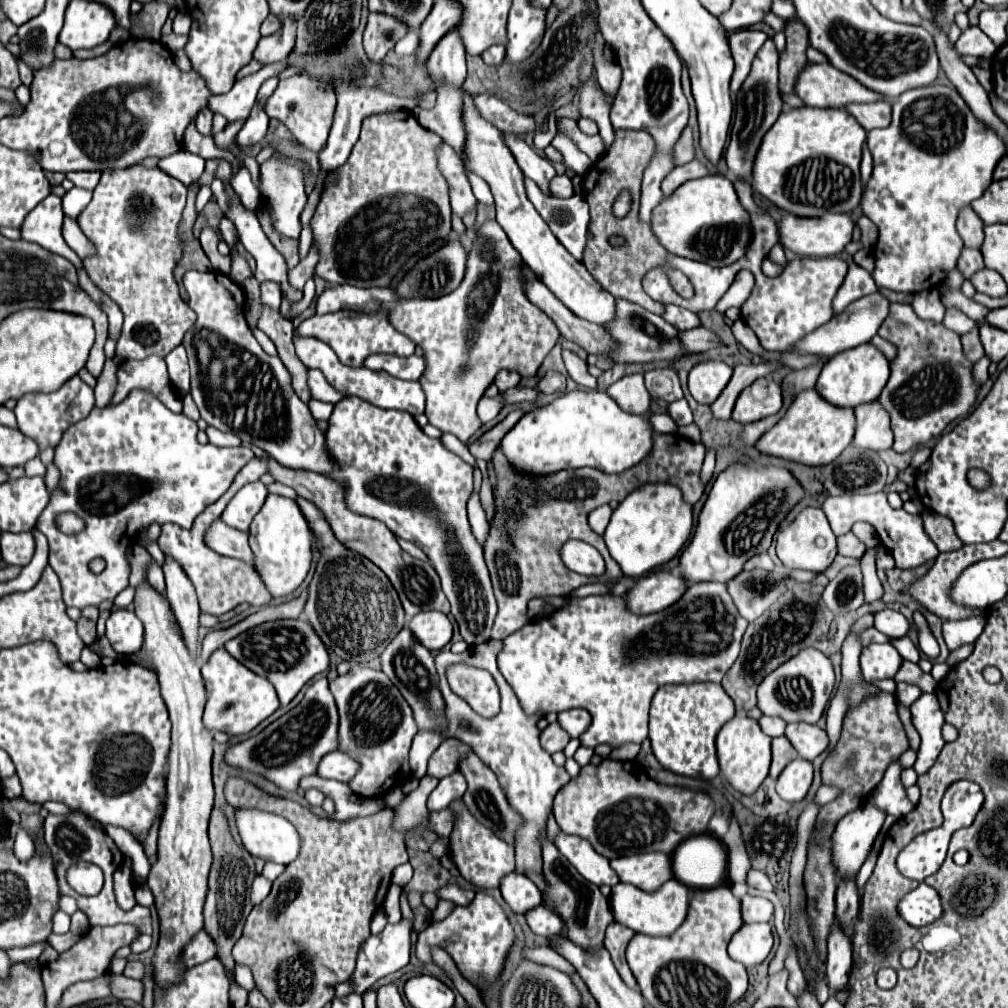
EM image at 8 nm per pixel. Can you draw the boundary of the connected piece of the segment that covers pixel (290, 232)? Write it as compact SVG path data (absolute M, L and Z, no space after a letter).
M272 156L260 166L260 186L262 186L262 202L272 210L272 222L274 228L288 238L300 236L300 216L306 206L306 194L304 194L304 170L300 164L292 160L284 160L278 156Z

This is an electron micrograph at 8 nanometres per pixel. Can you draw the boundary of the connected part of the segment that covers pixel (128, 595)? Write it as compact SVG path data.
M128 586L114 599L113 605L116 607L126 607L133 602L135 595L135 588Z

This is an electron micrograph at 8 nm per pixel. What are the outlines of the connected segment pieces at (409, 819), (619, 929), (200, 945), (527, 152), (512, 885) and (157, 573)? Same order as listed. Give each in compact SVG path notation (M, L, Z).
M424 776L420 780L420 786L406 794L400 805L394 808L395 818L393 828L399 832L412 830L420 823L428 819L427 800L430 792L436 788L438 780L432 776Z
M612 922L612 924L606 928L604 946L606 946L606 950L610 952L612 962L614 962L616 970L618 970L620 978L622 978L630 988L636 988L638 984L636 984L636 980L634 980L634 976L632 976L632 972L630 972L630 968L628 968L628 964L626 964L626 958L624 958L624 950L626 950L626 946L628 946L628 942L630 942L632 936L634 936L634 930L630 930L630 928L626 928L626 926L618 924L618 922Z
M200 930L182 952L182 960L184 960L186 968L206 962L214 956L216 956L216 944L212 944L212 938L208 938L208 932L204 932L204 930Z
M504 134L508 148L512 150L518 166L522 168L524 176L532 178L538 188L544 192L544 196L550 196L550 180L556 176L556 170L552 168L550 160L538 156L522 138L516 134Z
M510 872L508 876L502 878L500 892L504 902L520 916L542 904L542 896L536 884L532 884L528 876L520 876L516 872Z
M156 562L150 564L150 570L148 570L148 584L150 584L156 592L160 592L160 594L166 592L166 586L164 586L164 574L162 574L162 568L160 568Z

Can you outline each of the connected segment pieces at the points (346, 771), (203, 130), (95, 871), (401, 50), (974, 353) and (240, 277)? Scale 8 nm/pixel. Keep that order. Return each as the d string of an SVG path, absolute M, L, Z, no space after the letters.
M330 752L322 758L318 766L318 776L348 782L352 780L352 776L356 776L358 768L360 764L356 764L356 760L352 760L350 756L344 756L344 752Z
M208 108L200 110L200 114L196 118L196 128L200 134L212 136L212 110L208 110Z
M72 864L66 872L66 880L80 895L93 896L102 888L102 872L94 864Z
M410 30L404 38L400 38L400 40L396 42L394 50L396 50L398 54L414 54L414 52L418 50L418 38L420 38L418 30Z
M978 326L962 336L962 346L964 346L964 352L970 362L978 362L984 356L984 348L982 348L980 336L978 336Z
M236 243L232 247L232 264L229 277L237 284L253 276L247 261L242 258L236 248Z

